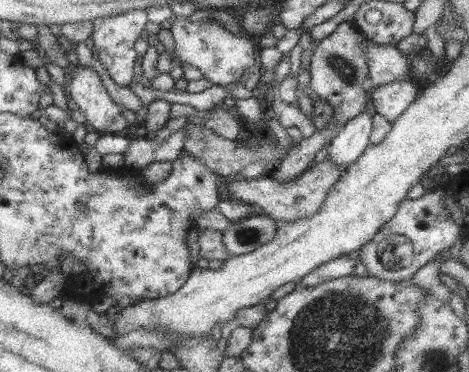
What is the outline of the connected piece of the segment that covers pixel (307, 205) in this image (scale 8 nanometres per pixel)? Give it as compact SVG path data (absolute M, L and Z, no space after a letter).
M325 158L319 163L311 164L297 178L286 184L274 182L267 174L252 180L234 177L226 180L226 188L222 189L219 198L225 199L225 194L229 194L229 198L257 204L270 219L278 223L297 220L305 216L313 216L313 212L317 212L317 208L321 206L321 200L325 198L325 192L339 181L341 172L333 162Z

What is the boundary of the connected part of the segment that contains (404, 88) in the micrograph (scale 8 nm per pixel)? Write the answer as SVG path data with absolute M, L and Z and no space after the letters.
M397 80L377 87L367 88L367 97L369 104L374 107L375 113L383 116L387 122L392 123L402 112L411 104L411 101L418 95L416 85L412 80Z

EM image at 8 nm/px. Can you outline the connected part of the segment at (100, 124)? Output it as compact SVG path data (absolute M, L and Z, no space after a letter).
M74 64L68 68L70 84L67 98L74 109L83 112L88 129L101 134L112 134L123 130L127 123L120 114L120 108L111 100L100 79L97 67L82 67Z

